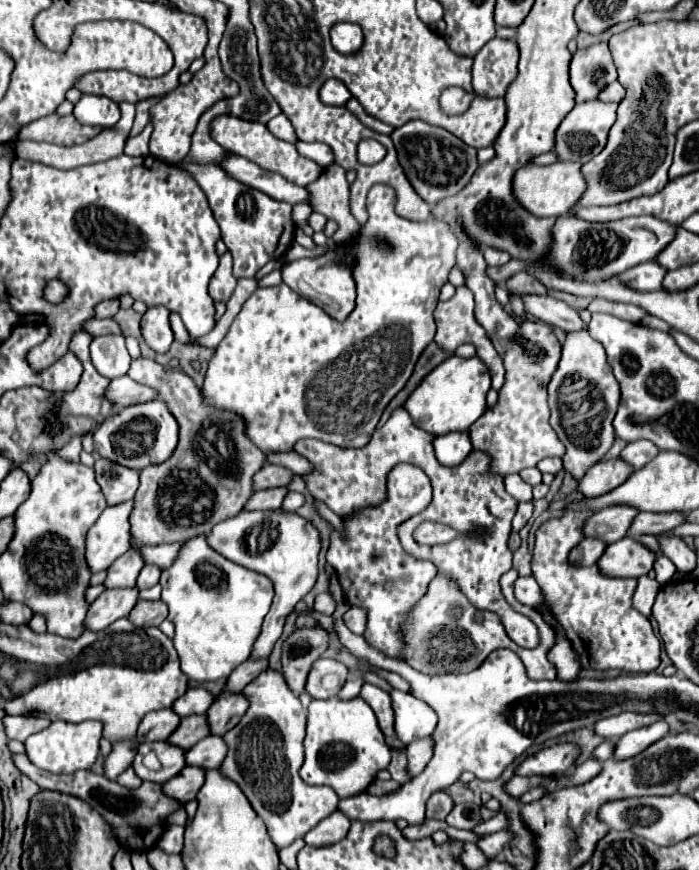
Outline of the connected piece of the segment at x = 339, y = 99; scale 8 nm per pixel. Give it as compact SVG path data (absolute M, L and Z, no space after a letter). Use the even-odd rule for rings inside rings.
M327 79L319 89L319 97L325 105L345 105L351 99L351 93L339 79Z

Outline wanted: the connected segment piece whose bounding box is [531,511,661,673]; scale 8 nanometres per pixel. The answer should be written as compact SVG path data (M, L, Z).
M567 511L561 519L549 519L537 531L533 553L533 577L545 593L555 619L563 625L573 649L579 653L583 669L619 669L625 673L649 673L661 663L661 643L653 633L649 619L633 607L637 579L609 579L593 567L575 567L567 563L569 551L583 539L581 527L591 513Z

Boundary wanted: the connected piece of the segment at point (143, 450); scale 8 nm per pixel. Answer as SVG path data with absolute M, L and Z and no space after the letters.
M153 399L141 405L131 405L121 409L121 413L105 419L93 433L95 453L125 467L141 471L147 465L163 463L171 457L179 441L177 419L169 413L167 405L161 399Z

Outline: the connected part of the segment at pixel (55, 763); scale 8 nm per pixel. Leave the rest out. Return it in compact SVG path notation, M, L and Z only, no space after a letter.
M53 721L47 729L31 735L25 741L25 753L33 765L45 769L49 773L75 773L81 769L89 769L99 755L99 739L101 739L101 723L99 721Z

